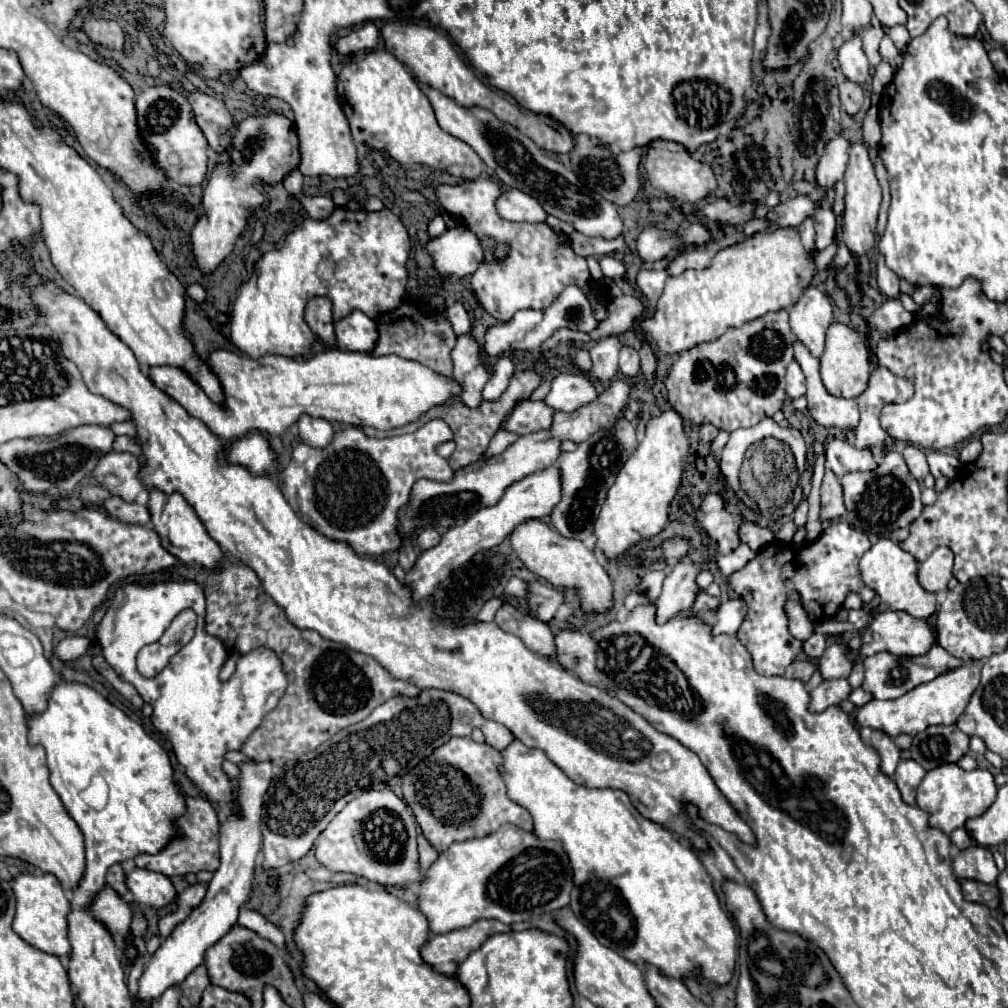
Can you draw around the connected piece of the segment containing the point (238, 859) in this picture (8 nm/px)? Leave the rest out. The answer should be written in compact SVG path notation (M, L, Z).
M269 761L241 763L239 769L241 769L241 779L237 789L237 803L241 807L241 815L229 815L227 821L221 825L221 833L219 833L221 865L215 871L213 879L209 881L207 895L201 901L201 905L195 907L191 915L173 929L173 933L155 951L153 959L145 965L145 971L139 979L137 999L153 1001L161 997L161 993L167 987L175 983L183 983L183 979L203 963L207 949L215 945L215 941L219 941L223 935L227 935L231 927L237 925L239 909L251 899L255 857L261 847L261 831L259 831L259 815L261 815L261 803L263 803L261 797L269 787L273 769Z

